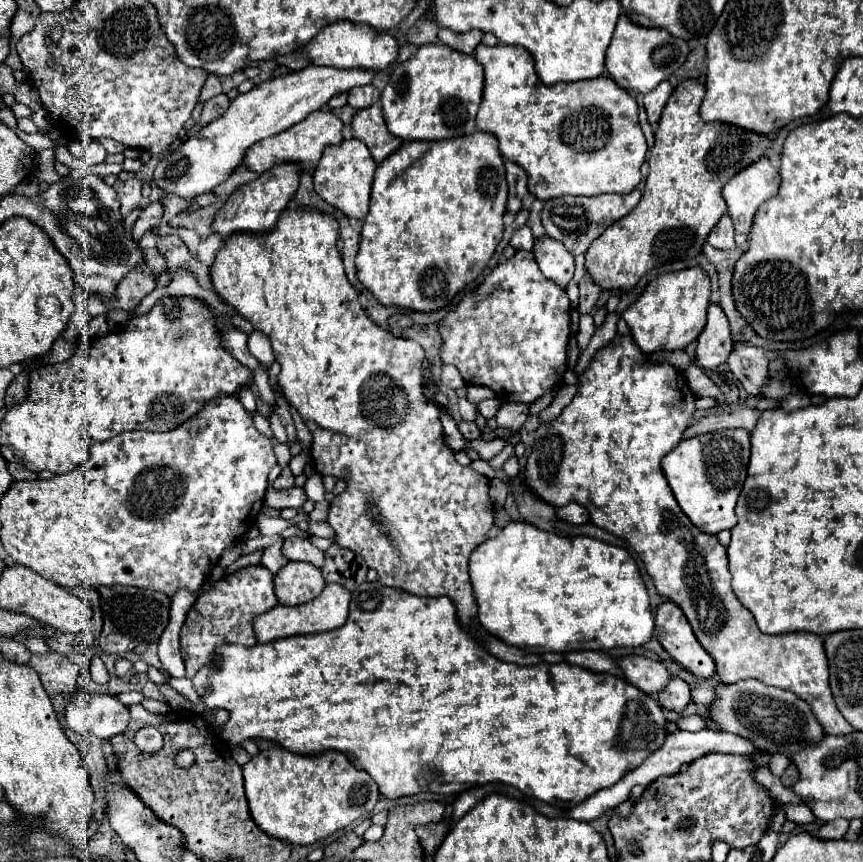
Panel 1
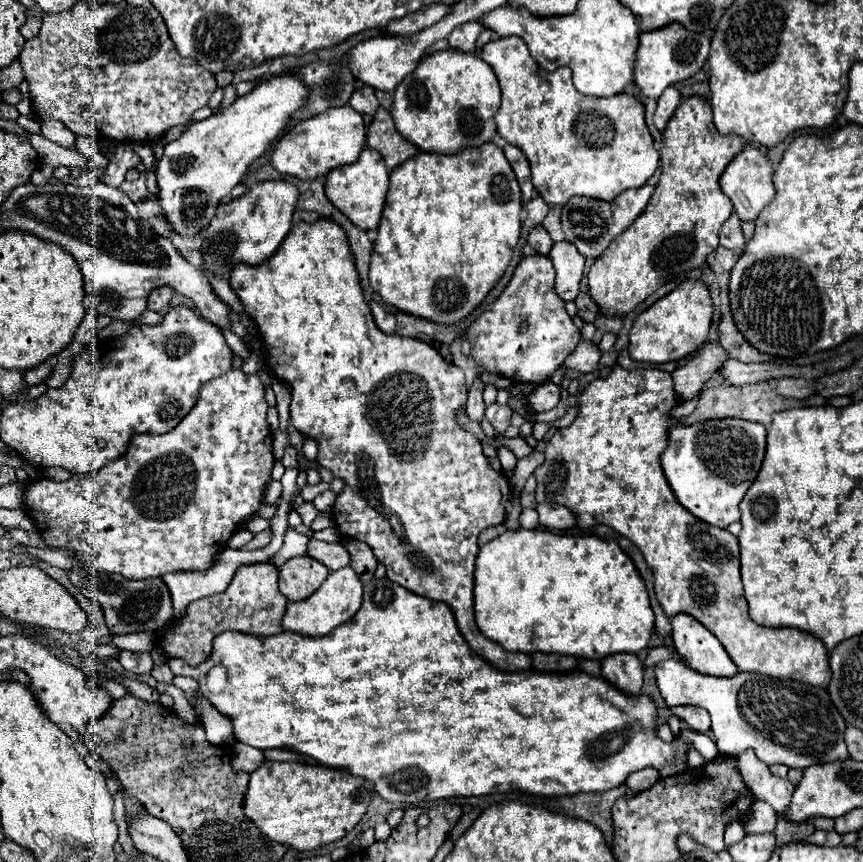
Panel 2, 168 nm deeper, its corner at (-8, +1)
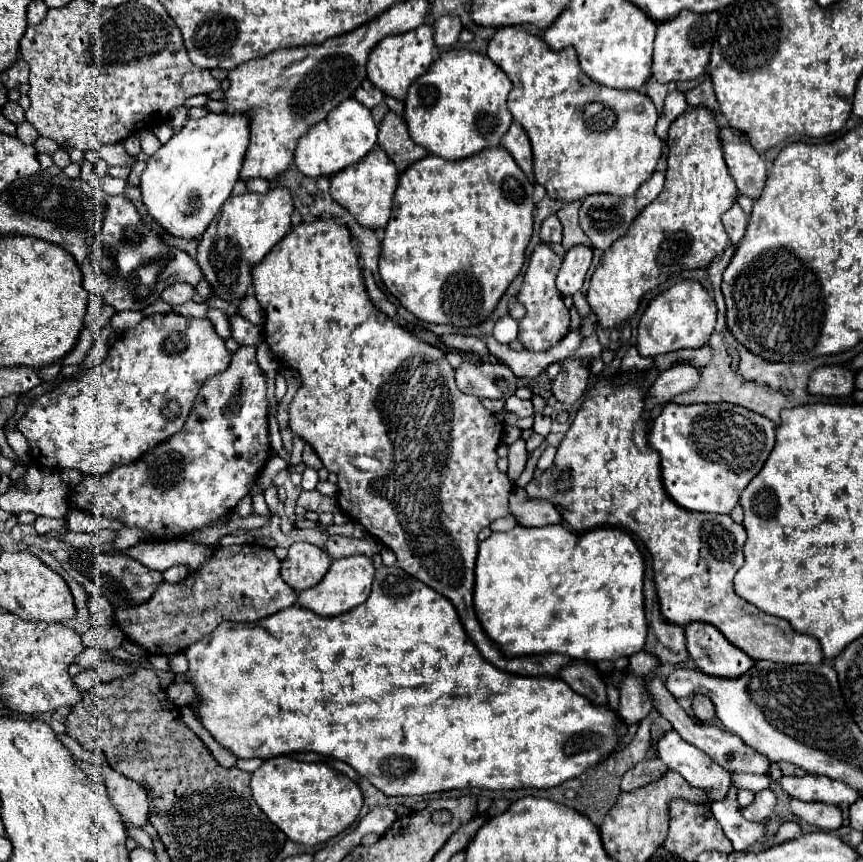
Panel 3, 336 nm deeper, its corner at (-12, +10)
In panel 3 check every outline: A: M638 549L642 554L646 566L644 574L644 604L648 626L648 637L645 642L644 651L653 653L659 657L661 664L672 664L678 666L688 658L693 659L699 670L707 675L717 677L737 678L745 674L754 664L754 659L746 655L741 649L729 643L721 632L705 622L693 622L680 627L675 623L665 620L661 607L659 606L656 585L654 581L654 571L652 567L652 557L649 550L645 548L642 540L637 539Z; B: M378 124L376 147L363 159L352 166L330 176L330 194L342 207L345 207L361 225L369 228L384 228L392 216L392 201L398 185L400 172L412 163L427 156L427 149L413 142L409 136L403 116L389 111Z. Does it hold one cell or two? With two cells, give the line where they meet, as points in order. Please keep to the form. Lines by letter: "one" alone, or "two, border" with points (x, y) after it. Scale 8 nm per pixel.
A: two, border (684, 627), (685, 647), (689, 657)
B: two, border (376, 146), (386, 153), (399, 172)

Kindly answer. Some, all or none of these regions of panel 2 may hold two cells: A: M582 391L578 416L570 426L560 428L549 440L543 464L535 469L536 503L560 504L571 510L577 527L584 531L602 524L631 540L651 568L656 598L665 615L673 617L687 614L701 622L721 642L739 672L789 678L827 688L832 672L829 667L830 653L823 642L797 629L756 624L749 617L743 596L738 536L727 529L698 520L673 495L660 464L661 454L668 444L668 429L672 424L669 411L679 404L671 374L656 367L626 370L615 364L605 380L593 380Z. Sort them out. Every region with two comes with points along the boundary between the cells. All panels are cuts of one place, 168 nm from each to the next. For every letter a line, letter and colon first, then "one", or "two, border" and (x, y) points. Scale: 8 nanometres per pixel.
A: one

